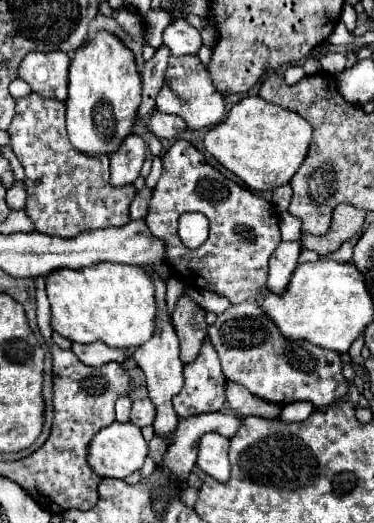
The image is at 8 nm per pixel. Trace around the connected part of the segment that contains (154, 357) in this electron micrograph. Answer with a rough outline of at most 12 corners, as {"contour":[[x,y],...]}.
{"contour":[[154,278],[156,328],[132,354],[156,406],[154,430],[172,434],[182,388],[178,336],[166,284]]}

